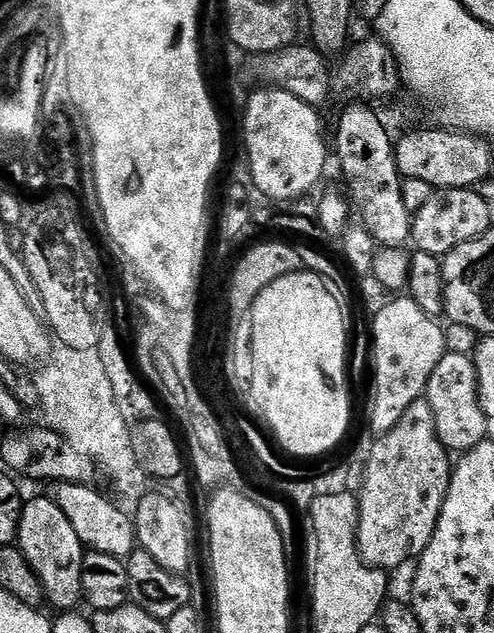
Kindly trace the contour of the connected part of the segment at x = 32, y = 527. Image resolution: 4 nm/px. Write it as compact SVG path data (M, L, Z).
M51 496L36 497L33 501L25 500L20 510L20 532L18 547L26 555L32 570L44 588L47 604L52 604L56 611L72 611L82 601L84 593L84 559L86 546L78 539L78 531L62 515L62 507L58 507Z

